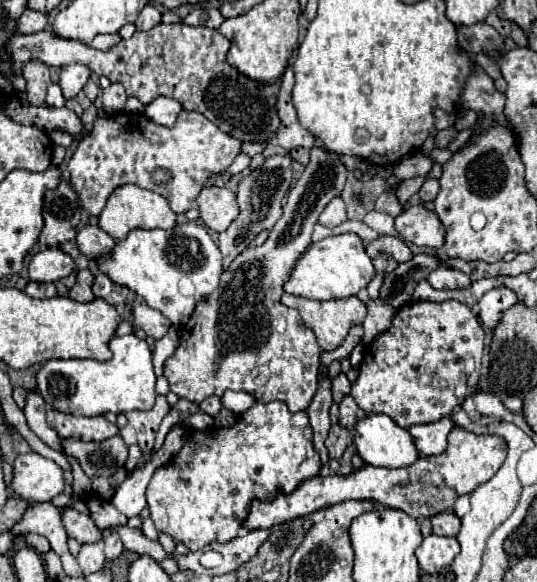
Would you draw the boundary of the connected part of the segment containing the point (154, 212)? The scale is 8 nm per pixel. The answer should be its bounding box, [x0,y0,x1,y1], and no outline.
[99,184,177,240]

